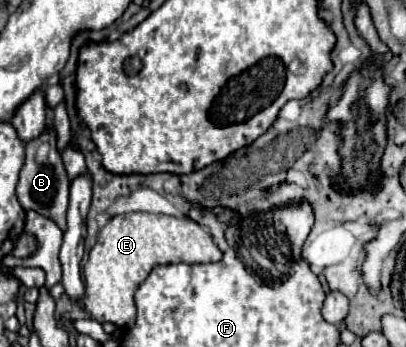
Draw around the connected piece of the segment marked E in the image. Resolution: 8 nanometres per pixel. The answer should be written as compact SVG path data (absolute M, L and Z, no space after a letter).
M129 212L109 218L99 230L99 240L89 252L89 260L83 266L85 276L85 310L99 324L111 322L121 330L129 330L135 324L135 300L133 294L139 284L149 276L153 266L159 264L205 264L219 262L221 250L199 224L191 220L179 220L167 214Z

